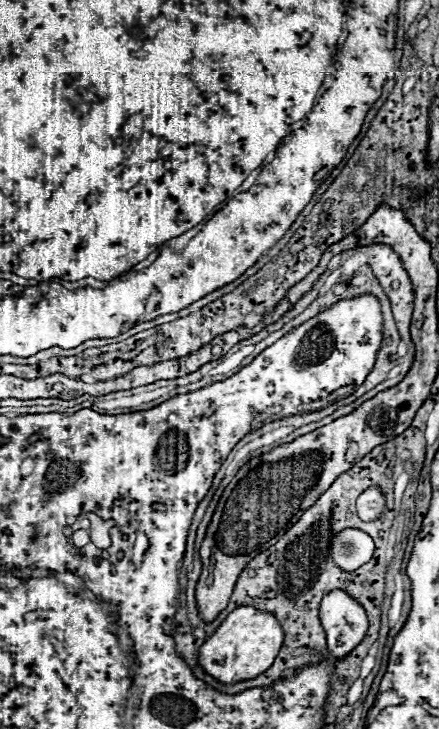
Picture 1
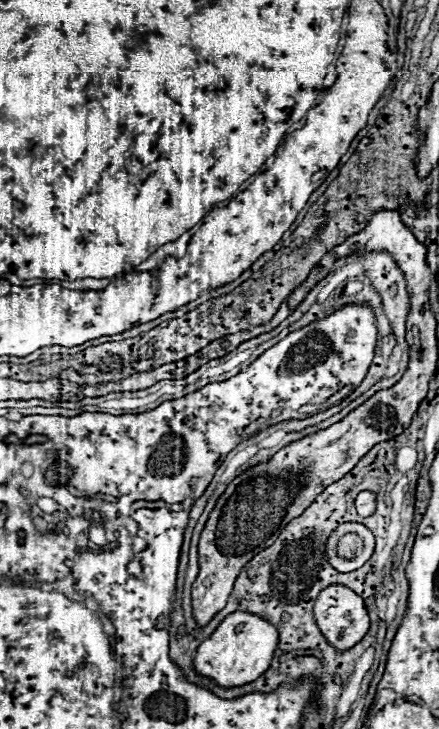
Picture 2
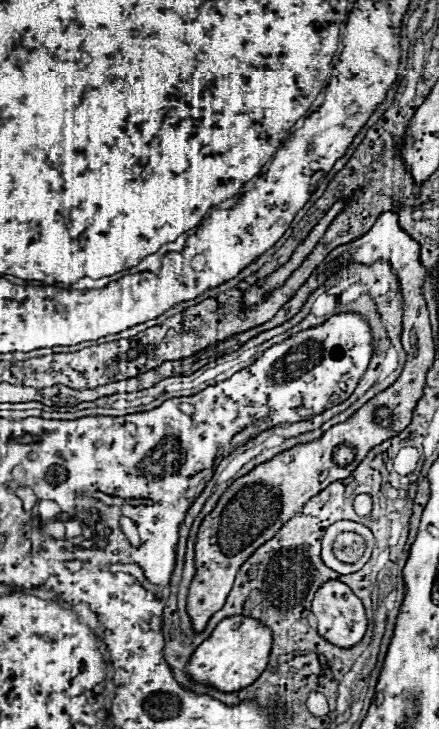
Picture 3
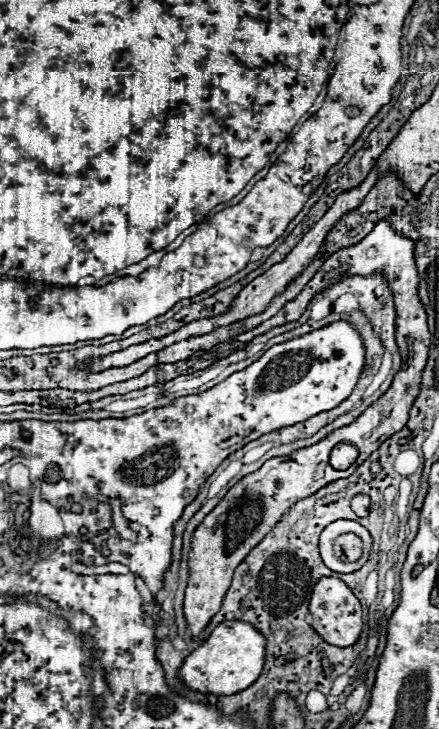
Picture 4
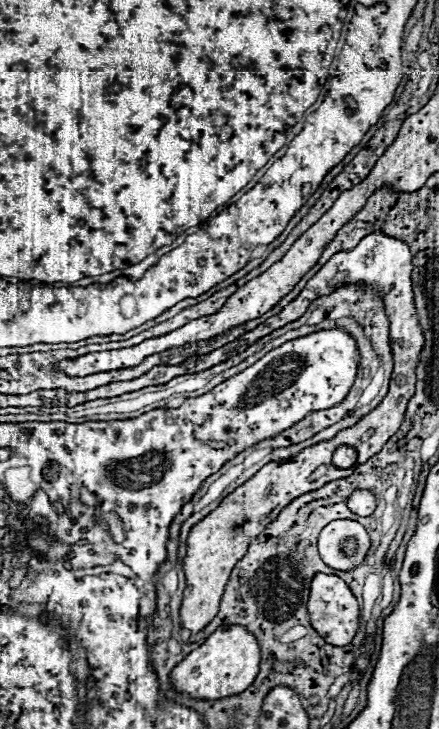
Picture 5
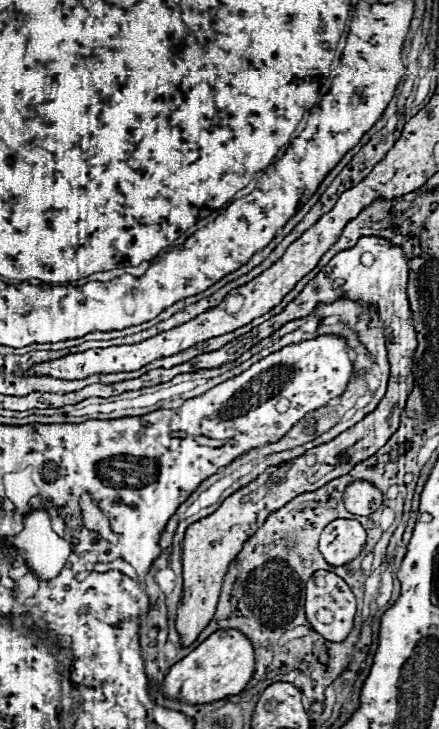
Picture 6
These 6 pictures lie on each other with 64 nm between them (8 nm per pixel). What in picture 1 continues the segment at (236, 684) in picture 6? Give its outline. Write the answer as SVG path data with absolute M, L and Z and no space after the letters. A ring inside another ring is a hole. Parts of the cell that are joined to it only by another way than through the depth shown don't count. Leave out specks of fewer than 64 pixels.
M254 606L234 608L220 628L202 644L200 666L220 682L240 682L250 680L268 670L284 644L284 630L272 612L258 610Z

